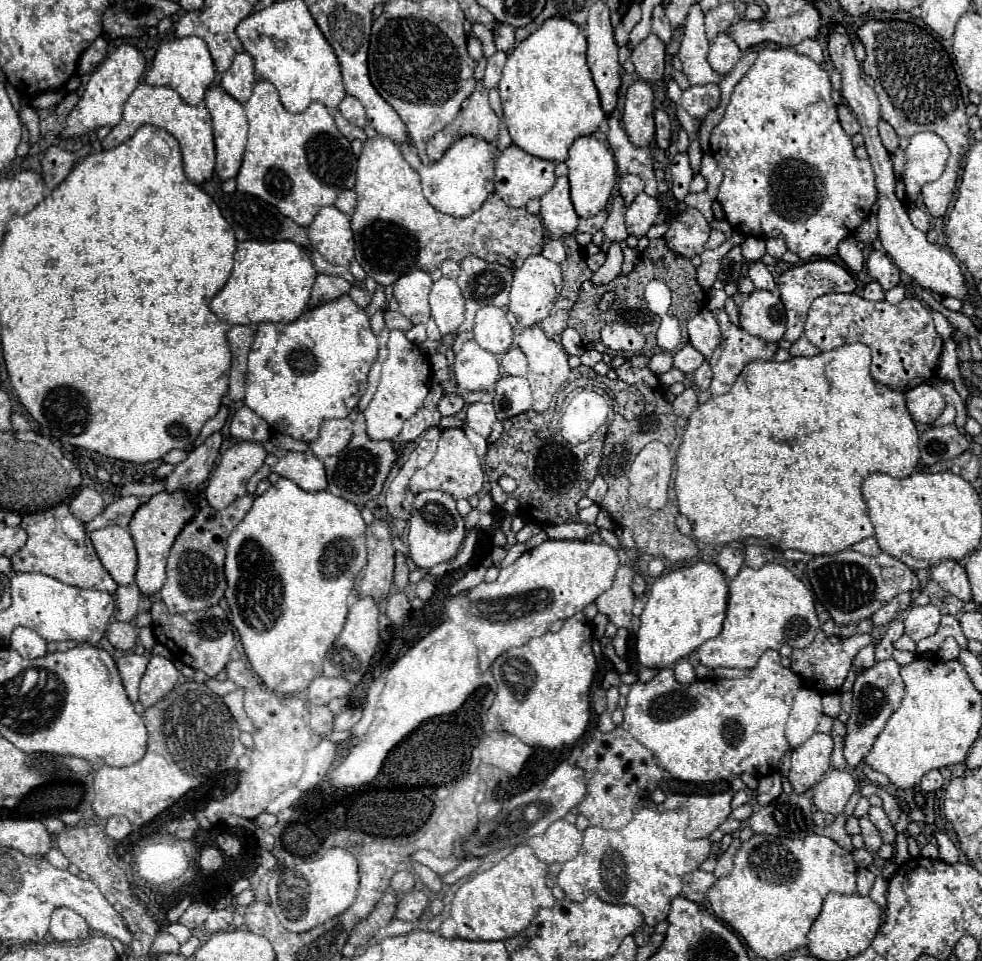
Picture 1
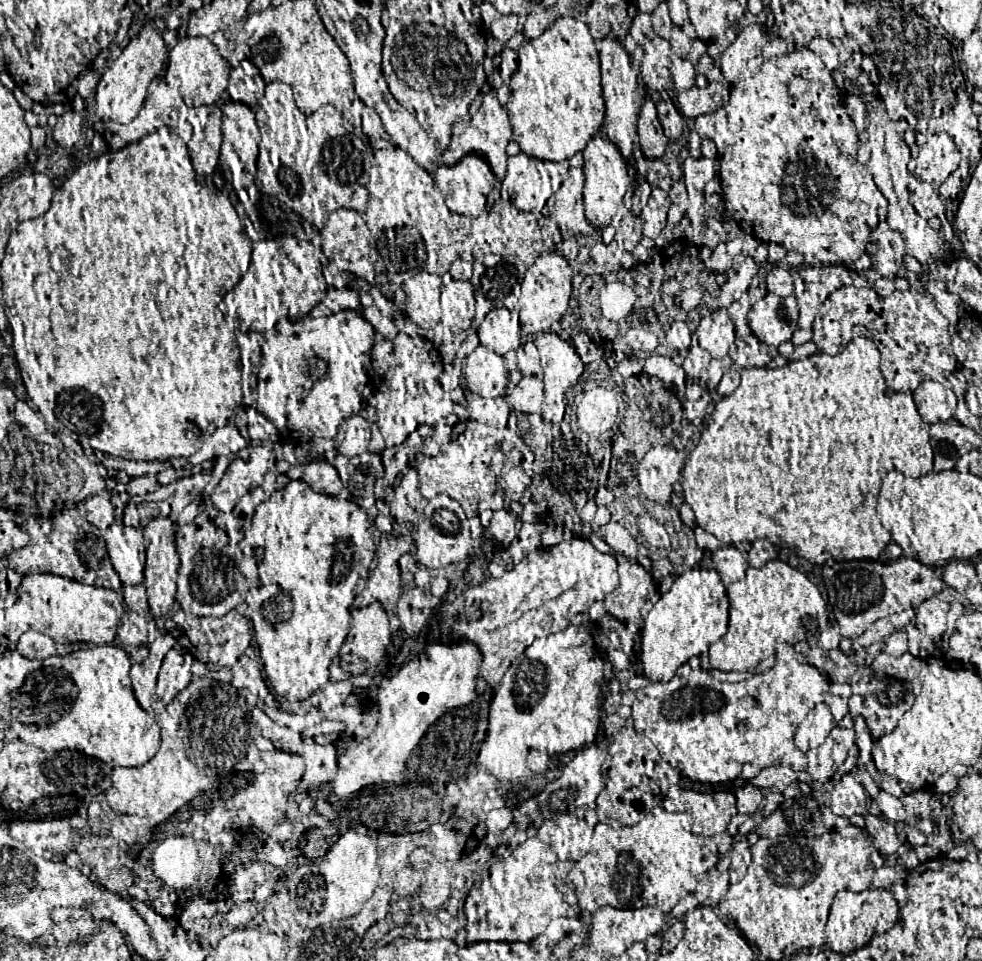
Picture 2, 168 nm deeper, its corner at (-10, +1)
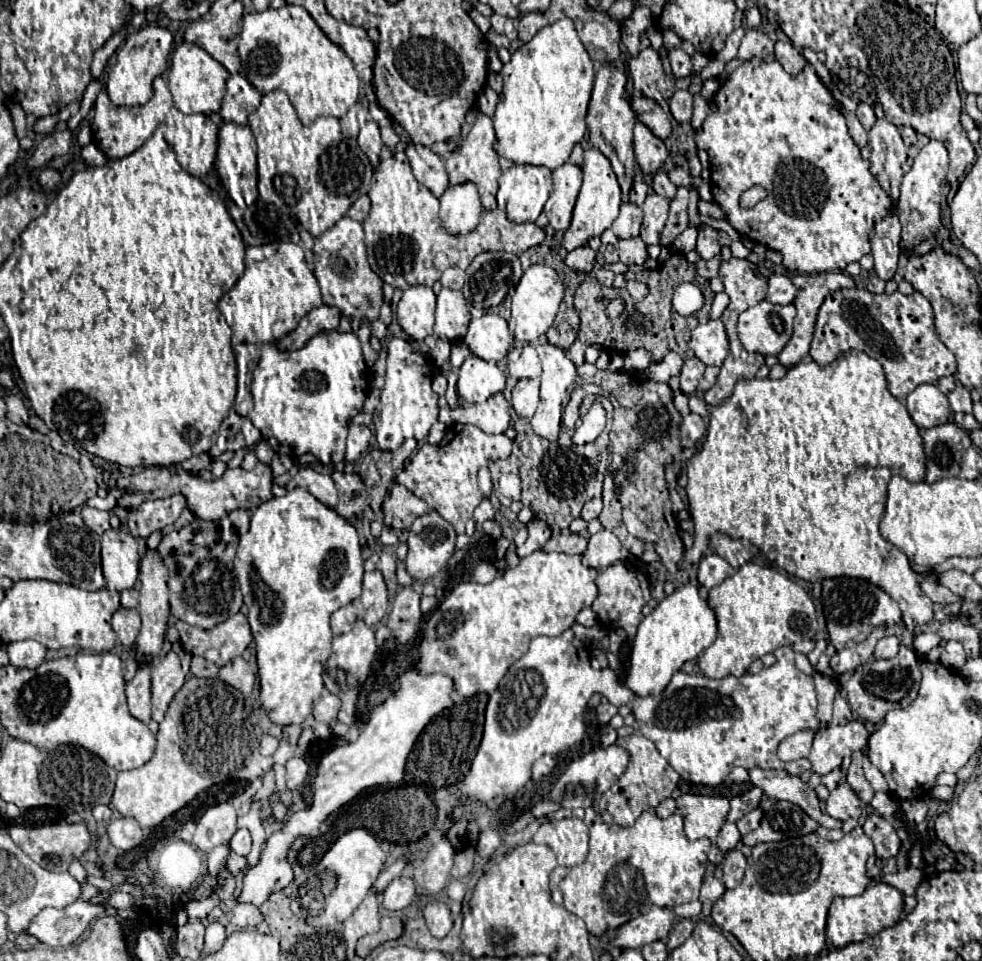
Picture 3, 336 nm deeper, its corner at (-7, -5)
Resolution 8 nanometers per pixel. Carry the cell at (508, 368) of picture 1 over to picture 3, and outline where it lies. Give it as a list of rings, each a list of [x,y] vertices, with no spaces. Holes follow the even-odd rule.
[[[513,337],[513,343],[511,343],[511,347],[509,347],[509,351],[507,351],[507,355],[505,355],[503,359],[507,356],[507,369],[509,369],[509,375],[511,375],[511,377],[515,377],[515,379],[518,379],[517,383],[519,383],[521,379],[525,379],[525,377],[527,377],[527,379],[537,379],[537,381],[539,381],[539,403],[541,403],[541,361],[539,357],[537,357],[536,351],[537,345],[540,344],[536,343],[537,341],[531,341],[531,343],[529,343],[529,341],[517,341],[517,339]]]

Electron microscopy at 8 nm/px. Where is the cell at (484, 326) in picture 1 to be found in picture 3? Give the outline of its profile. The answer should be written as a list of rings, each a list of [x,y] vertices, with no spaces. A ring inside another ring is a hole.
[[[485,313],[479,319],[471,319],[465,343],[473,355],[485,361],[501,361],[507,355],[513,337],[509,335],[507,321],[503,317]]]

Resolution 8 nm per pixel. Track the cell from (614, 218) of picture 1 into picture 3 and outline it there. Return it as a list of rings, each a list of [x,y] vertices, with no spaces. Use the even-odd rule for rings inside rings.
[[[633,237],[633,239],[627,239],[627,241],[619,241],[619,255],[621,255],[621,261],[625,265],[643,265],[647,261],[647,245],[639,239],[639,237]]]

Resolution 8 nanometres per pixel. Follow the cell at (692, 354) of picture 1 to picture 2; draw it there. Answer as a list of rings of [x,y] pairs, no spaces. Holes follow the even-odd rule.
[[[692,347],[692,349],[688,349],[688,353],[684,355],[684,359],[682,359],[682,369],[684,369],[684,373],[686,373],[686,379],[696,379],[698,375],[700,375],[700,371],[702,371],[702,367],[708,363],[708,353],[706,351],[702,351],[700,347]]]

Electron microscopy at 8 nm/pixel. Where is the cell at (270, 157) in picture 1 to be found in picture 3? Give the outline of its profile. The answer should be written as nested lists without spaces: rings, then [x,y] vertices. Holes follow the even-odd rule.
[[[271,91],[263,95],[259,109],[249,115],[249,127],[257,143],[260,199],[277,203],[277,197],[281,197],[313,237],[321,237],[359,197],[369,193],[373,167],[357,145],[353,147],[343,139],[337,117],[319,117],[305,127],[289,97],[283,91]]]

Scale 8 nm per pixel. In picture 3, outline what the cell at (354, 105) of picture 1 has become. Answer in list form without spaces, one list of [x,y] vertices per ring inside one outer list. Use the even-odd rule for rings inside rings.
[[[369,119],[361,127],[357,141],[359,141],[361,151],[369,157],[373,169],[377,169],[377,165],[381,163],[381,147],[383,147],[383,141],[381,141],[381,135],[379,135],[379,125],[373,119]]]

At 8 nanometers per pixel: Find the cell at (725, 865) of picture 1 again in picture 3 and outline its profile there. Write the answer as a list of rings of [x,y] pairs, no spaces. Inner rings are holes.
[[[739,849],[727,851],[721,867],[723,867],[723,885],[727,889],[735,889],[741,883],[743,873],[745,873],[745,867],[747,867],[745,855]]]

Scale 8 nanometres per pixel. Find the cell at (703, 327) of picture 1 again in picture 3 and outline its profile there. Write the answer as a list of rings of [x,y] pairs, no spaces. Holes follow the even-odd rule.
[[[709,319],[707,323],[697,325],[691,333],[689,347],[703,365],[721,367],[729,353],[729,339],[721,319]]]

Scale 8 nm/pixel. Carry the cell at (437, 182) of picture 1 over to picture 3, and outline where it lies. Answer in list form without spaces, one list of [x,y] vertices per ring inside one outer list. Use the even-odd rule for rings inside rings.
[[[475,183],[451,185],[441,197],[441,225],[451,235],[471,233],[479,223],[481,211]]]

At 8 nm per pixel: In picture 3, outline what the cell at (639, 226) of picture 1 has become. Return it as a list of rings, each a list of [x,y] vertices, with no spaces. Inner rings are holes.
[[[657,193],[647,195],[643,203],[643,223],[641,223],[641,239],[645,245],[657,245],[661,231],[665,227],[669,213],[669,199]]]

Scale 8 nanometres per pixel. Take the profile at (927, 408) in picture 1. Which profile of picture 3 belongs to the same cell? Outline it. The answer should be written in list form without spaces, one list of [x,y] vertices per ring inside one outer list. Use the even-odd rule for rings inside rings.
[[[923,383],[915,391],[911,391],[905,405],[919,429],[943,425],[949,421],[951,415],[949,401],[945,399],[945,395],[929,383]]]

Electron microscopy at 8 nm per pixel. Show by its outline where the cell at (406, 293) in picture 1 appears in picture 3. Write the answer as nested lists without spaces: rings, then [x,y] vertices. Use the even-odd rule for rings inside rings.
[[[413,285],[403,291],[403,297],[397,305],[397,321],[401,329],[413,339],[423,341],[433,331],[435,323],[435,293],[431,287]]]

